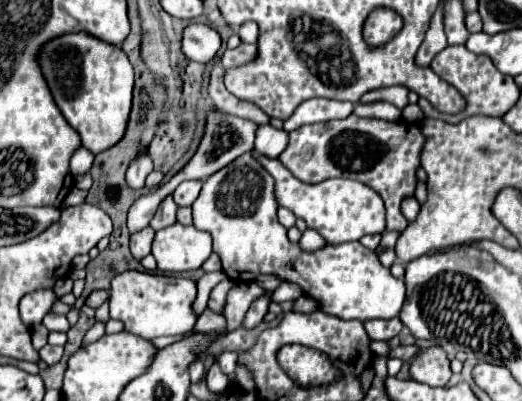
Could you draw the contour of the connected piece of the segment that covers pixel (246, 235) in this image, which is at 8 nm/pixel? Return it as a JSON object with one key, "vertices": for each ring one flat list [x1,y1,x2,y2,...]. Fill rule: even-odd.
{"vertices":[[244,154,236,158,232,164,222,168,220,172,212,174,202,190,198,200,194,202,194,226,198,230,210,232,214,240,214,252,220,256,224,274,234,282,252,282,258,274,276,276,284,282,298,284,302,292,318,302,318,310,330,316,336,316,340,320,374,320,374,318,394,318,398,316,406,288,404,280,394,278,388,268,384,268,376,256,376,252,364,248,360,242,344,242,344,244,326,244,314,252,304,252,298,242,290,242,286,236,286,228,276,218,276,196,274,196,274,178,268,174,268,170,252,156]]}

